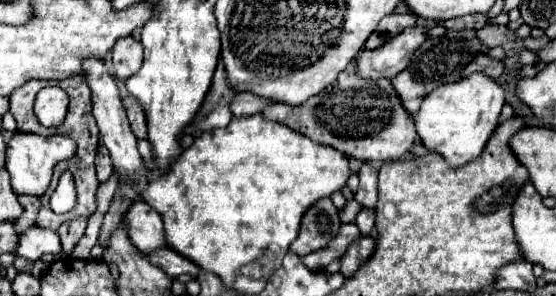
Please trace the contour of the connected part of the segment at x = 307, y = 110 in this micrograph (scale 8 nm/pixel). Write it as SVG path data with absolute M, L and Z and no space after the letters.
M349 71L339 75L337 89L315 95L301 105L269 105L263 109L263 115L267 119L287 123L287 127L309 135L309 139L331 145L361 161L397 161L405 157L419 139L413 117L405 111L401 97L387 77L361 79L357 73Z

